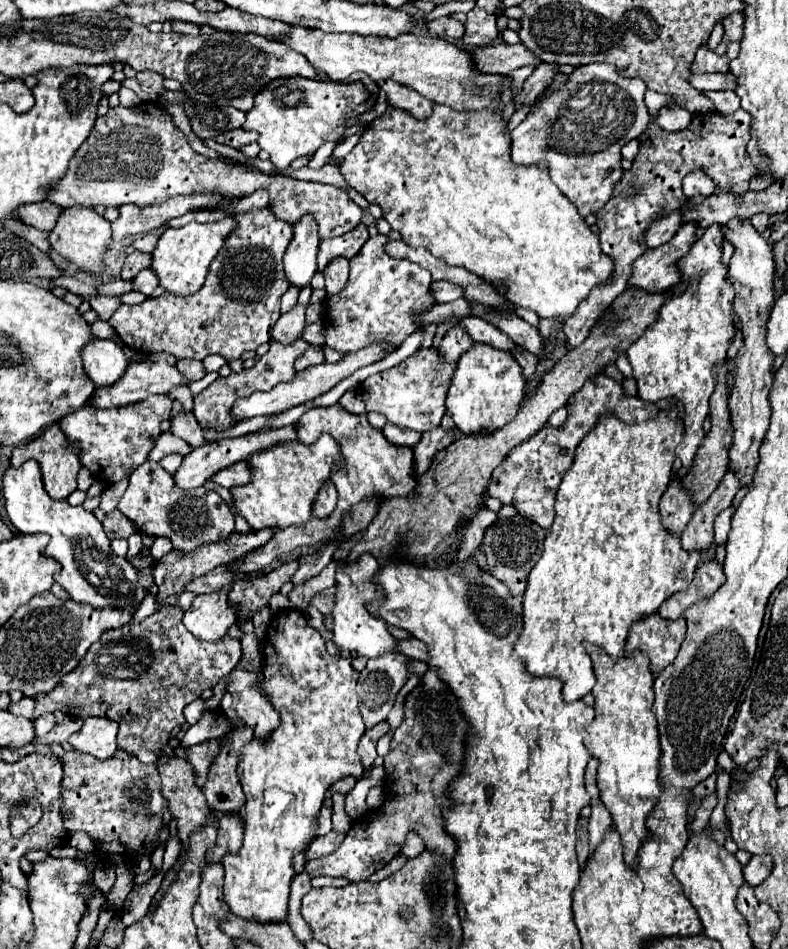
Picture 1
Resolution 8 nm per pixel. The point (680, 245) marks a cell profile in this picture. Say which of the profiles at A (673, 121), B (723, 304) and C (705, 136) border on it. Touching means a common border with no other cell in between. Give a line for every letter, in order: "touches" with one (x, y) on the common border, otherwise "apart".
A: apart
B: touches (680, 260)
C: touches (631, 267)

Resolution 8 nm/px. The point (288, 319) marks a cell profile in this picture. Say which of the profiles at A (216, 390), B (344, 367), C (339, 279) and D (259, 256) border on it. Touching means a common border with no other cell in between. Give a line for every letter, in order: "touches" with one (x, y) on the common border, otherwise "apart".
A: touches (284, 344)
B: apart
C: apart
D: touches (273, 325)

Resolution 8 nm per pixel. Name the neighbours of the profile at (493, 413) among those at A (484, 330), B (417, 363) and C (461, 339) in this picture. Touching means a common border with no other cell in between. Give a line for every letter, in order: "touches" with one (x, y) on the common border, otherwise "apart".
A: touches (491, 345)
B: touches (448, 388)
C: touches (465, 351)

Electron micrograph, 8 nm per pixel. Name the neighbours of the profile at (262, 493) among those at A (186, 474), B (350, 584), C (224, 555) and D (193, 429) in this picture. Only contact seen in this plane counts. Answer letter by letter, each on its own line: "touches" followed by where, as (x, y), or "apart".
A: touches (270, 447)
B: apart
C: touches (264, 528)
D: apart

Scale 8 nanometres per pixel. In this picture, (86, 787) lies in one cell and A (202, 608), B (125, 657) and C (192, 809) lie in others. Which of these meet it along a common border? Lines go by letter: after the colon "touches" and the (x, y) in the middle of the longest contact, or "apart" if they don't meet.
A: apart
B: touches (135, 757)
C: touches (160, 785)

